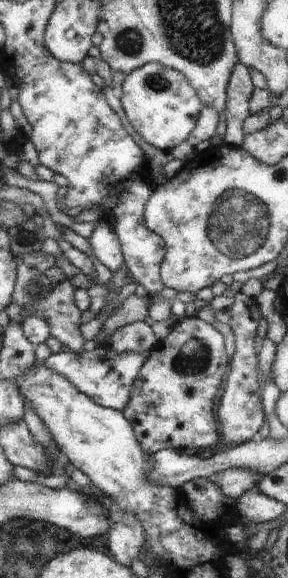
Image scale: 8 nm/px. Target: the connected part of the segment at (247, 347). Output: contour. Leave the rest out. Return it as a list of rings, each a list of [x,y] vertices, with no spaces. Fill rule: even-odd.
[[[239,291],[233,295],[231,306],[225,310],[230,316],[227,325],[234,336],[234,352],[230,361],[230,373],[223,382],[223,393],[220,393],[217,411],[223,437],[222,445],[234,446],[256,439],[257,431],[265,421],[261,407],[261,388],[257,381],[258,359],[253,349],[255,328],[261,319],[257,306],[256,298]]]

